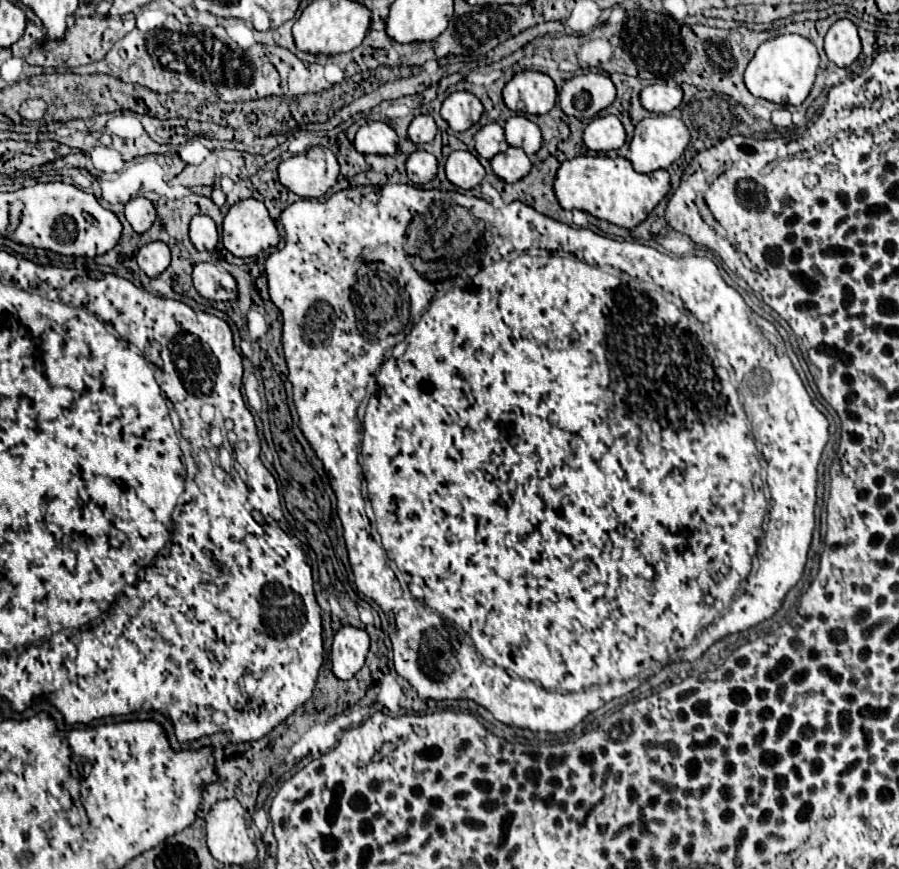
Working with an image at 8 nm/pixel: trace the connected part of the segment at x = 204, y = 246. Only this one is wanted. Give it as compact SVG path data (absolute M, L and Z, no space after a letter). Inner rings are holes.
M195 215L191 219L189 237L193 239L193 245L197 247L197 251L215 251L217 241L219 241L217 227L213 219L207 215Z

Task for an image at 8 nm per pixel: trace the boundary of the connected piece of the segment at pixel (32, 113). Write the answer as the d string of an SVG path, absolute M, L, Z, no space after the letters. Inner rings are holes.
M29 99L21 105L19 115L27 121L41 121L45 111L47 111L47 103L43 99Z

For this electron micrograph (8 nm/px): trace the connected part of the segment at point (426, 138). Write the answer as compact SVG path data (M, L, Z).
M417 115L409 125L409 139L413 143L429 143L437 135L437 125L429 115Z

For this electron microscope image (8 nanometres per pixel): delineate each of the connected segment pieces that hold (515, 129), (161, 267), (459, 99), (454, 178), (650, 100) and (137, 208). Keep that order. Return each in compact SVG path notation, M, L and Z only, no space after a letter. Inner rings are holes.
M521 115L511 117L503 129L507 135L507 143L511 147L523 149L527 155L535 155L543 145L541 129L527 117L521 117Z
M153 241L153 243L147 243L139 249L137 253L137 263L139 267L145 271L147 277L157 277L161 275L169 263L171 263L171 253L169 253L169 247L161 241Z
M467 91L451 93L441 107L441 117L449 123L453 131L467 131L481 119L481 115L483 115L481 101Z
M453 151L447 159L445 171L447 171L447 179L459 189L473 189L485 177L483 165L469 151Z
M649 85L641 91L641 105L653 113L671 113L683 101L679 85Z
M137 197L137 199L131 199L125 205L125 217L131 223L135 233L145 233L155 223L157 211L155 211L155 207L153 207L153 203L149 199Z

